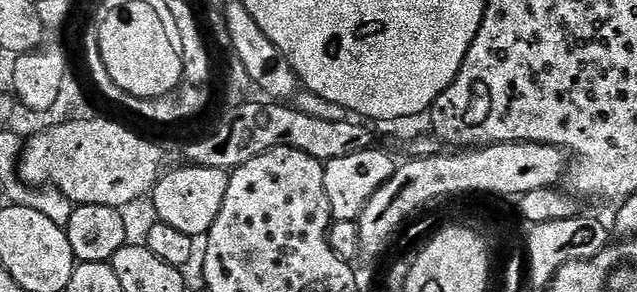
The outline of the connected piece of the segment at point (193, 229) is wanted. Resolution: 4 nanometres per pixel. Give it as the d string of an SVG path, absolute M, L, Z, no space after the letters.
M183 164L180 170L170 170L160 177L149 195L149 202L155 205L154 217L193 239L205 236L213 228L213 220L217 220L221 204L225 204L225 188L229 188L228 171L190 164Z

